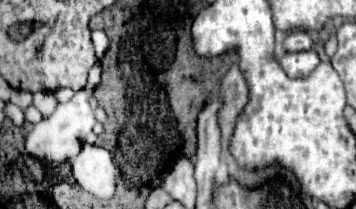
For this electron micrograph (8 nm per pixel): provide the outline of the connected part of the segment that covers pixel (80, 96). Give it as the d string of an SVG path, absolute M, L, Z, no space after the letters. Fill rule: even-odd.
M80 90L74 94L74 98L70 102L58 104L58 108L52 116L42 118L38 124L34 124L34 128L26 136L26 152L30 156L40 158L40 160L50 162L50 164L62 164L62 162L74 158L80 152L84 138L92 132L92 128L96 124L90 96L92 94L88 90Z

